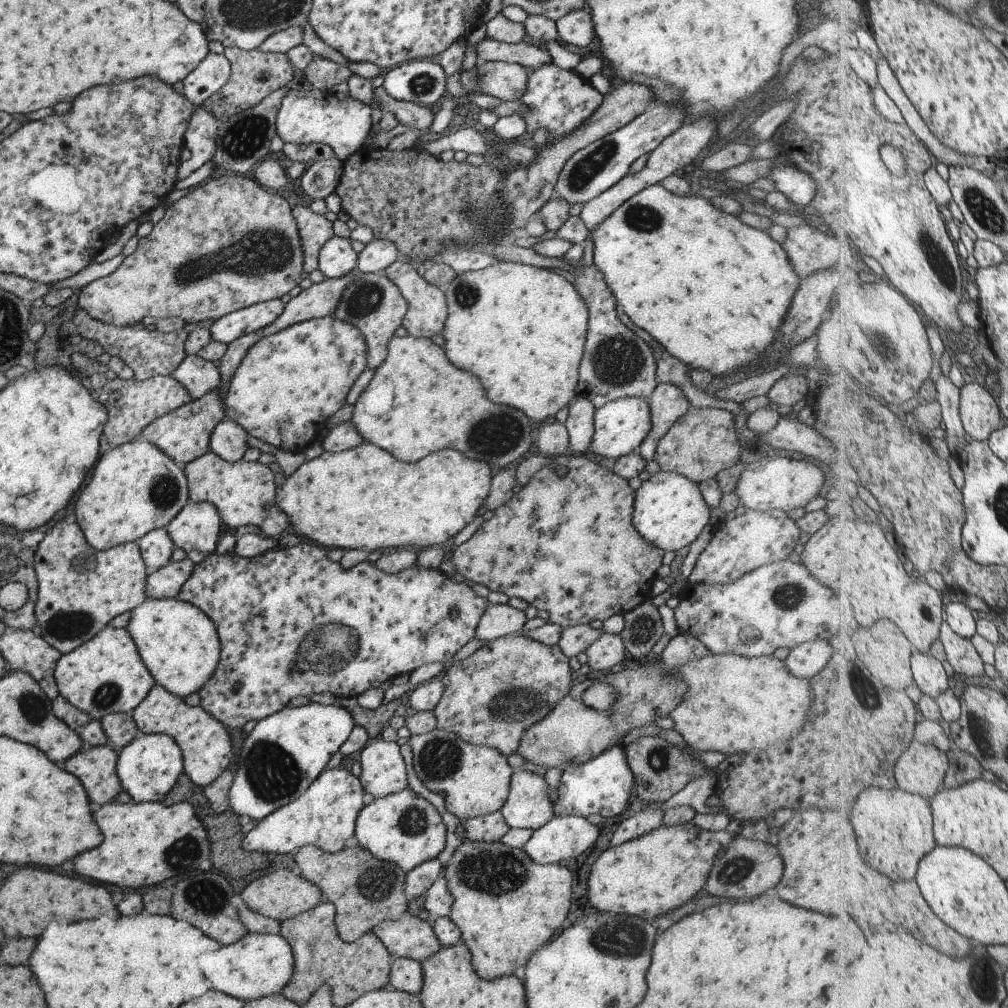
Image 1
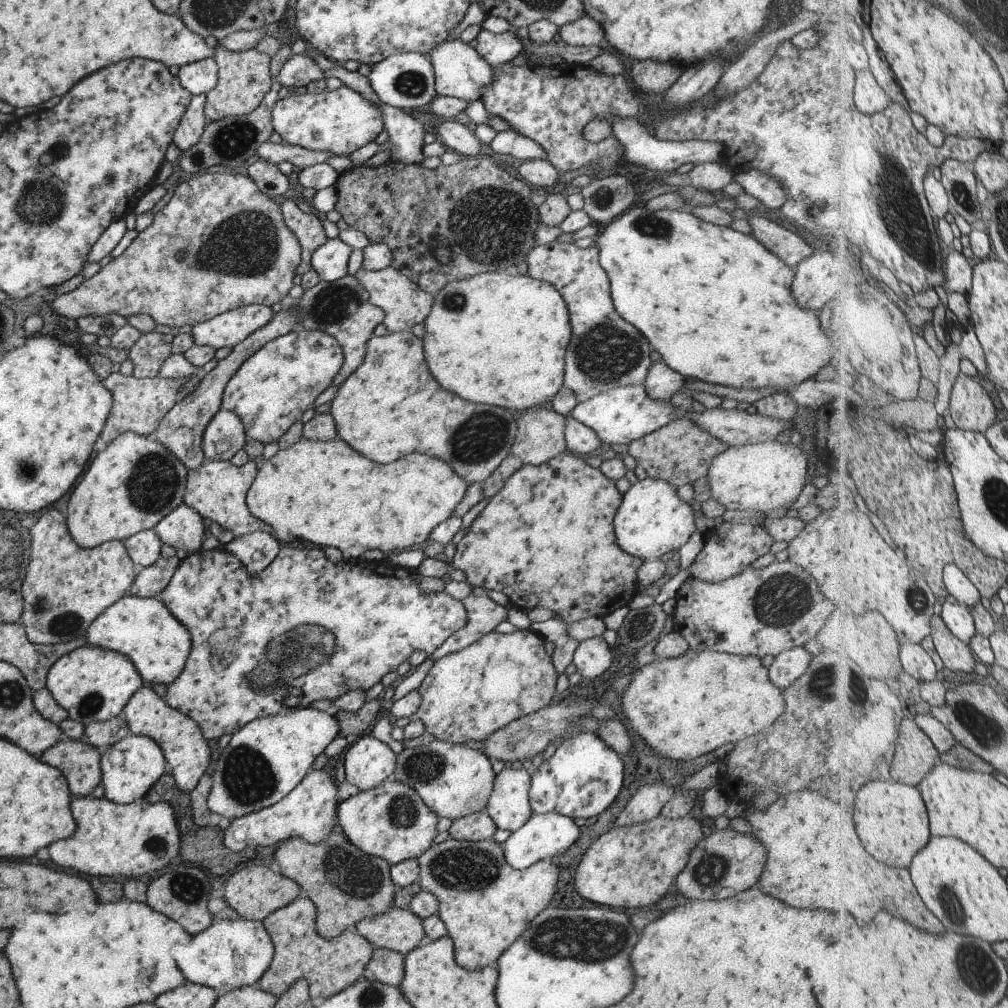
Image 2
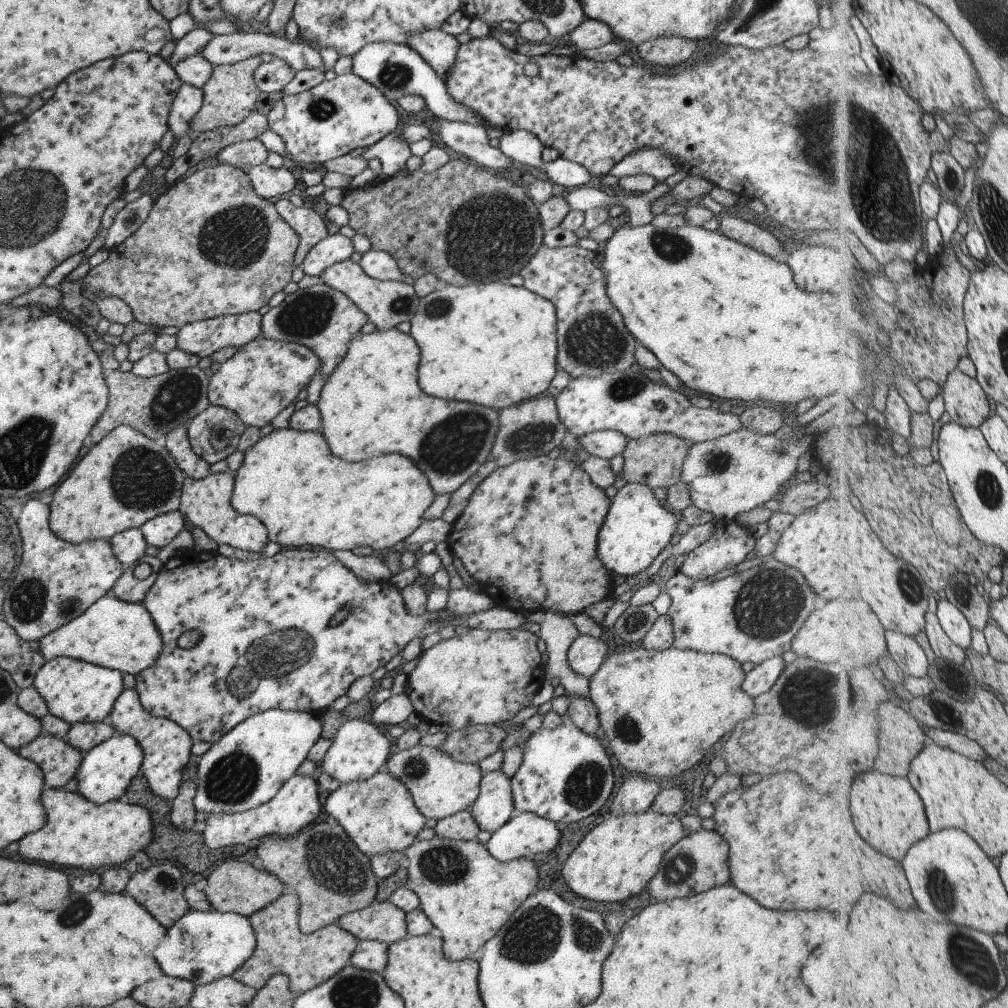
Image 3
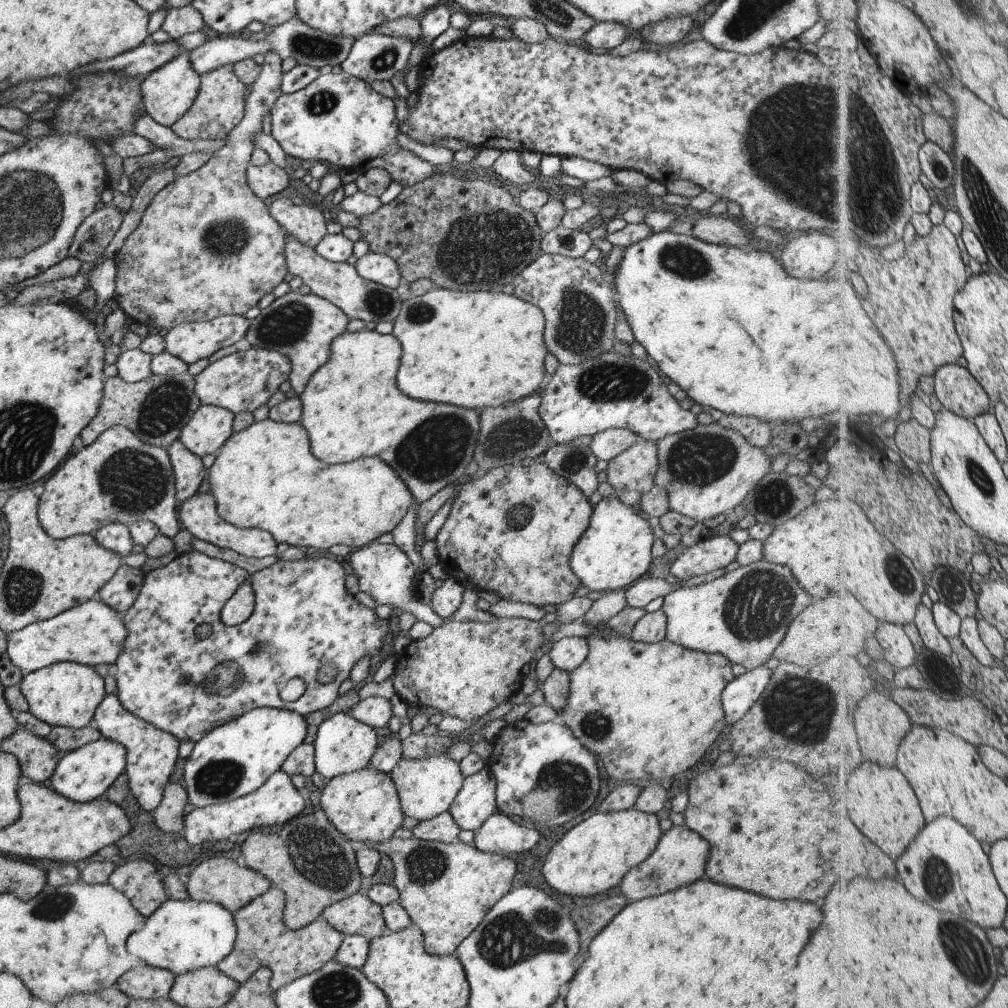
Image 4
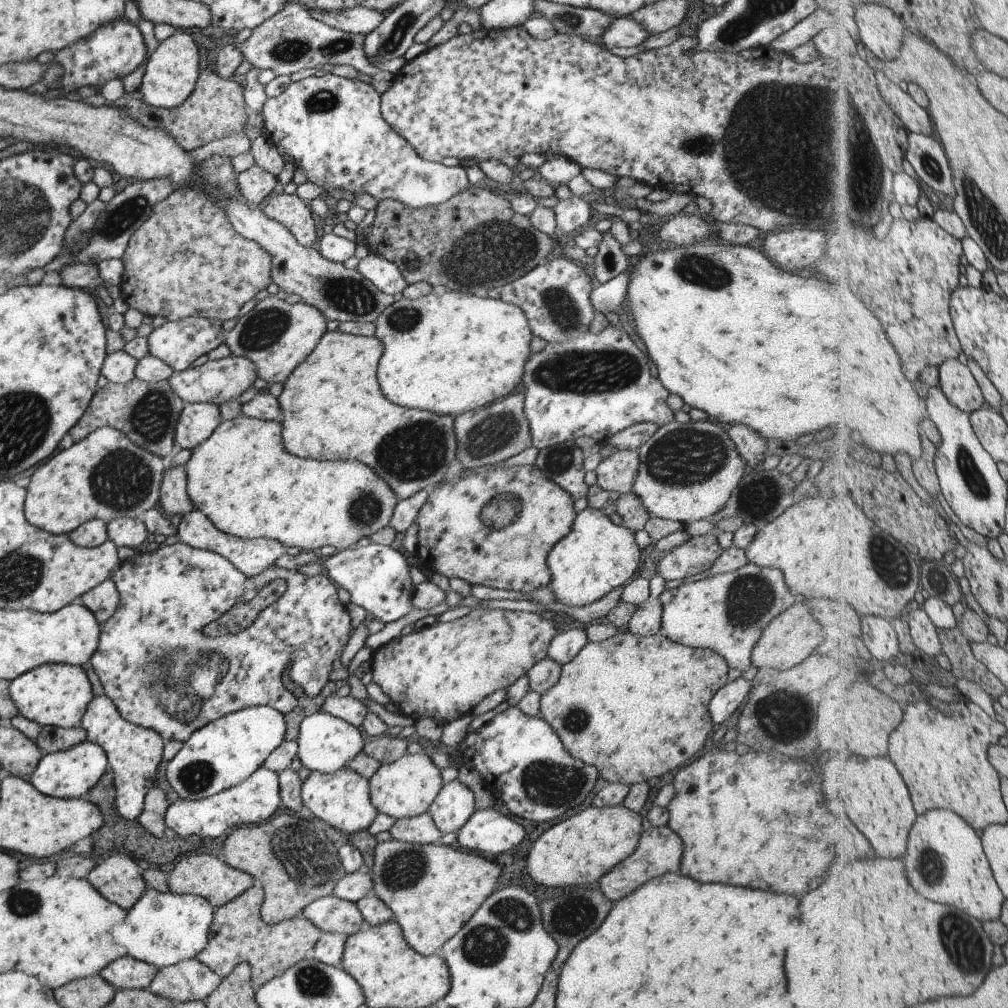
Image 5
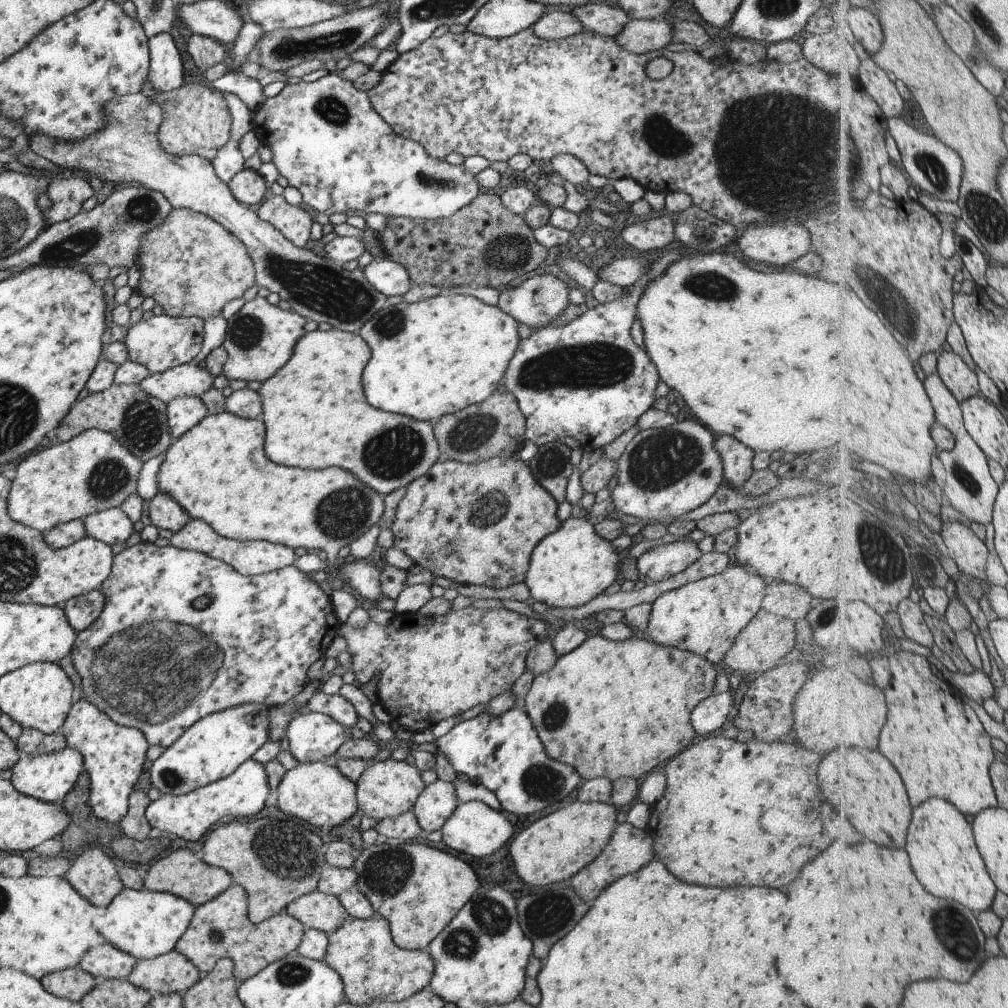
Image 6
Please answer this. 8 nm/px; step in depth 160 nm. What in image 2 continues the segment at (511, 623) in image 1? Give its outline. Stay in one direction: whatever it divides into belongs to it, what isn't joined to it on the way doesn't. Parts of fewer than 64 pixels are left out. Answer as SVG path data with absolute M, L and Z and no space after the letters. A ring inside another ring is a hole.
M470 595L461 602L465 607L468 622L461 630L453 632L433 654L427 656L432 660L468 647L482 636L492 633L497 624L506 620L507 609L487 597Z

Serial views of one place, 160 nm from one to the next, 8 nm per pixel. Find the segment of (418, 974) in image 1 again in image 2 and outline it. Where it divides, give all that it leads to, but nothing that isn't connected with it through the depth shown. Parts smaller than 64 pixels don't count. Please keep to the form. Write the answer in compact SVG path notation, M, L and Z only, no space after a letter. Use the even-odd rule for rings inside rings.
M374 948L362 976L373 982L399 988L404 977L403 959L404 954Z

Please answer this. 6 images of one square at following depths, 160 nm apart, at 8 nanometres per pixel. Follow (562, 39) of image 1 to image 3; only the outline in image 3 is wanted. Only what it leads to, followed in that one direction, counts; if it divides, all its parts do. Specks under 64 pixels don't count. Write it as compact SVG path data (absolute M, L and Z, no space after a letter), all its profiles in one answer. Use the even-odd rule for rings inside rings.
M587 17L569 33L570 44L579 48L580 51L598 49L611 42L612 39L610 28L606 24Z

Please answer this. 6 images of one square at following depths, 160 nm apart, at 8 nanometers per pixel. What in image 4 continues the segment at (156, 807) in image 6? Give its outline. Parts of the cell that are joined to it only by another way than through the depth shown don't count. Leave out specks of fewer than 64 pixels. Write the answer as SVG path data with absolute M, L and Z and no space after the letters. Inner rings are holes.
M285 771L274 772L257 789L241 798L221 803L196 808L184 816L183 838L191 846L205 844L205 842L229 842L235 834L249 832L251 829L271 828L273 825L282 825L300 814L305 808L305 794L295 789L289 775Z

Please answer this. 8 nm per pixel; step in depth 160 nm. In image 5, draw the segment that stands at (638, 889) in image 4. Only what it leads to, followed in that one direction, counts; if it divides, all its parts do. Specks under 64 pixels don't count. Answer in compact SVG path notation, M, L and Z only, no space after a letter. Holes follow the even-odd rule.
M668 825L651 827L640 832L638 845L634 851L625 860L610 868L595 886L599 886L607 900L619 900L621 896L633 892L633 888L639 888L645 880L651 880L665 872L677 872L679 862L681 862L681 840L677 840L675 832Z

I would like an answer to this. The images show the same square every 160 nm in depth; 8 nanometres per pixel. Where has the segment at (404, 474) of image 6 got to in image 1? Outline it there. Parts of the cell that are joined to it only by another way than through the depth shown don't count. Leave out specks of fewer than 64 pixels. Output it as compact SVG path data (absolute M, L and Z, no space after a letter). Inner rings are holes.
M393 336L387 343L387 350L385 360L375 369L373 380L354 403L355 409L349 420L367 442L381 446L403 462L415 462L441 448L455 448L469 458L489 462L493 470L507 467L529 450L535 428L530 418L516 408L489 402L475 376L453 368L453 364L445 360L443 348L431 339Z

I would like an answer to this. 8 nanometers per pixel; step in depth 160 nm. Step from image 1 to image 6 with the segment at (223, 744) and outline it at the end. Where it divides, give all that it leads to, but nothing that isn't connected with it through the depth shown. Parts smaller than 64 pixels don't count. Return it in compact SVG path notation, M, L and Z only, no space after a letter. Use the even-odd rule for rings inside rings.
M81 699L73 702L57 732L65 737L67 747L82 756L90 782L88 805L91 812L98 819L118 823L127 814L128 796L133 791L133 784L147 767L145 752L149 745L143 733L136 728L114 723L94 704Z

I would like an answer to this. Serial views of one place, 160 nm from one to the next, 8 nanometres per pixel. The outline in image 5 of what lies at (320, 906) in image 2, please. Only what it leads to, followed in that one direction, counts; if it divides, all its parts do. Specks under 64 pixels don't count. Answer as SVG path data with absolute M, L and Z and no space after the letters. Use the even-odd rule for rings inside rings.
M283 814L273 815L264 823L241 825L237 830L228 832L223 843L222 860L231 868L251 875L254 882L262 886L264 899L260 906L260 915L262 921L268 925L300 916L302 908L310 902L331 895L336 882L345 874L337 850L315 822L295 816L289 818Z

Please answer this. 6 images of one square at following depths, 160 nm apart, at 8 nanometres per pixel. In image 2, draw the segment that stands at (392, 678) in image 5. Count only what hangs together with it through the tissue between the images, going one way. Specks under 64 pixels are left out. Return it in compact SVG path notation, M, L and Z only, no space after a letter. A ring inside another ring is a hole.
M531 630L505 634L493 631L464 649L443 655L436 660L417 688L422 699L413 716L421 720L425 732L435 739L461 744L465 740L484 741L511 721L548 705L555 695L558 674L542 643L543 639Z

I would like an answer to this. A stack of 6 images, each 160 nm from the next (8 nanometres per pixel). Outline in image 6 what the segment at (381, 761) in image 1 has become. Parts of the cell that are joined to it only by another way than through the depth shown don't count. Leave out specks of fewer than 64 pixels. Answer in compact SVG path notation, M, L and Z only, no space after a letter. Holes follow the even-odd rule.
M305 708L287 725L283 745L299 763L326 763L345 739L345 728L338 722Z

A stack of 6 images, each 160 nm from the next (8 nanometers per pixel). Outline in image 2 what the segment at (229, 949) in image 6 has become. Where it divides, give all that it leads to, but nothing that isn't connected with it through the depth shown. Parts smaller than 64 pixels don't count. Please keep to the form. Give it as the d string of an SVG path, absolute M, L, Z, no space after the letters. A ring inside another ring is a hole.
M295 897L288 905L278 908L261 921L273 943L274 953L269 968L253 986L280 997L295 981L305 979L311 1001L317 1004L363 977L374 949L370 942L353 929L325 940L317 934L315 919L313 902L309 898Z

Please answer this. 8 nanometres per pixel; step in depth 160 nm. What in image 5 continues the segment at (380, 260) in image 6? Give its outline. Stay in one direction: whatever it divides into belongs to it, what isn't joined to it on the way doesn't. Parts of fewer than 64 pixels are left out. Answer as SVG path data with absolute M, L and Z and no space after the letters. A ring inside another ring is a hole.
M367 253L354 269L386 295L402 292L407 285L397 265L377 256L377 253Z

